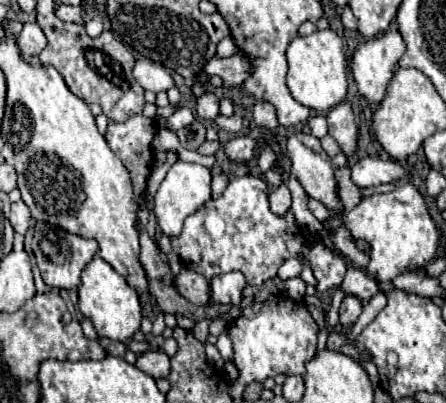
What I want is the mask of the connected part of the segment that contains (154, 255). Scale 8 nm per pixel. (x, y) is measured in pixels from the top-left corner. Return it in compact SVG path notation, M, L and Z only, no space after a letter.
M140 233L140 253L138 253L138 261L142 265L142 269L146 271L146 275L150 279L162 279L164 275L168 277L168 281L174 279L174 275L170 273L170 269L164 265L164 259L160 259L154 241L148 235Z

